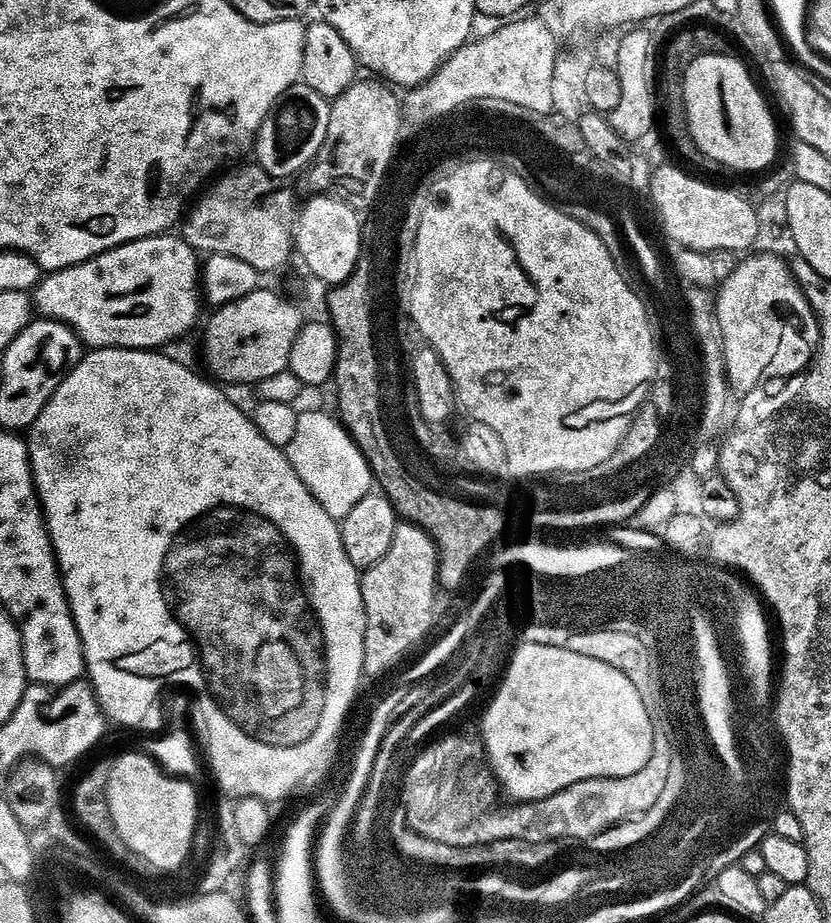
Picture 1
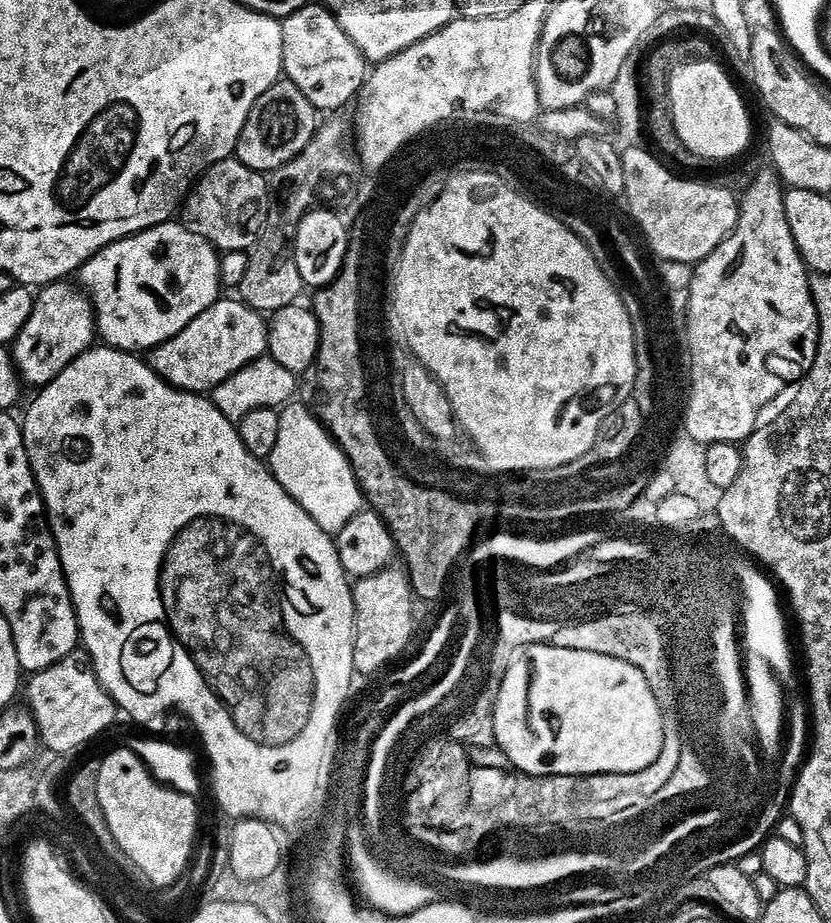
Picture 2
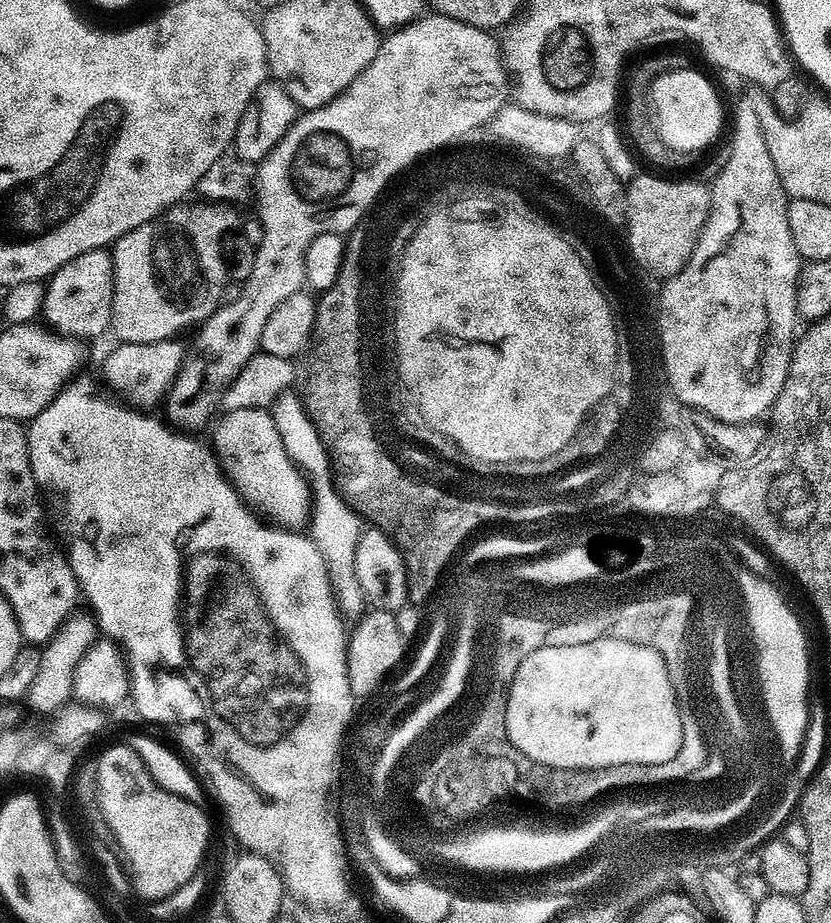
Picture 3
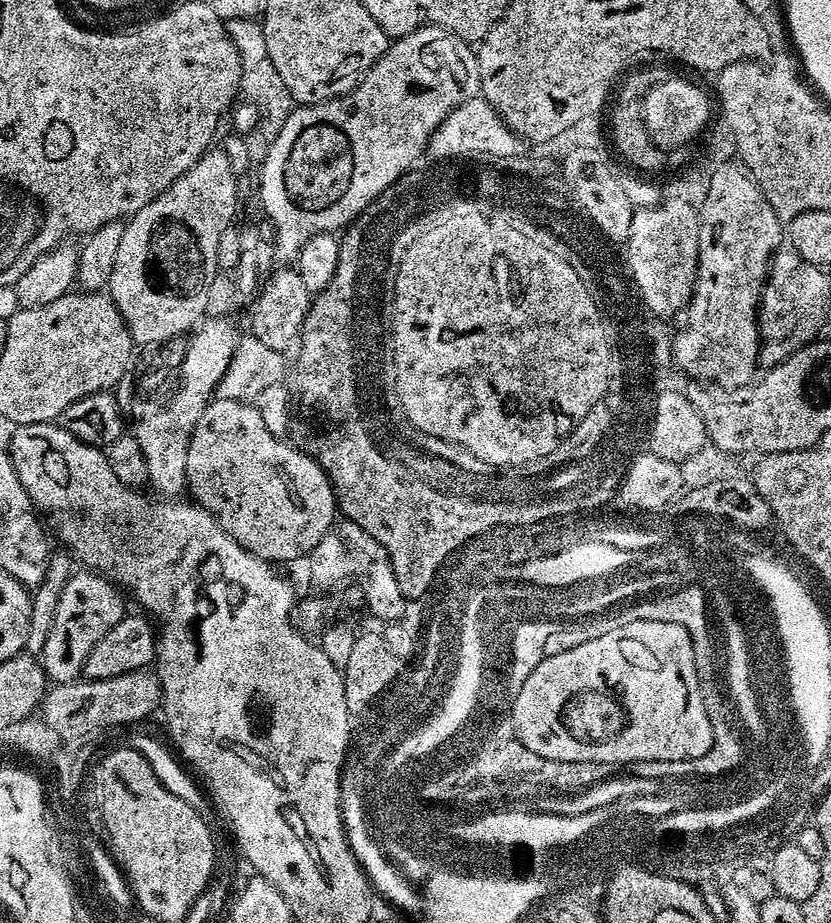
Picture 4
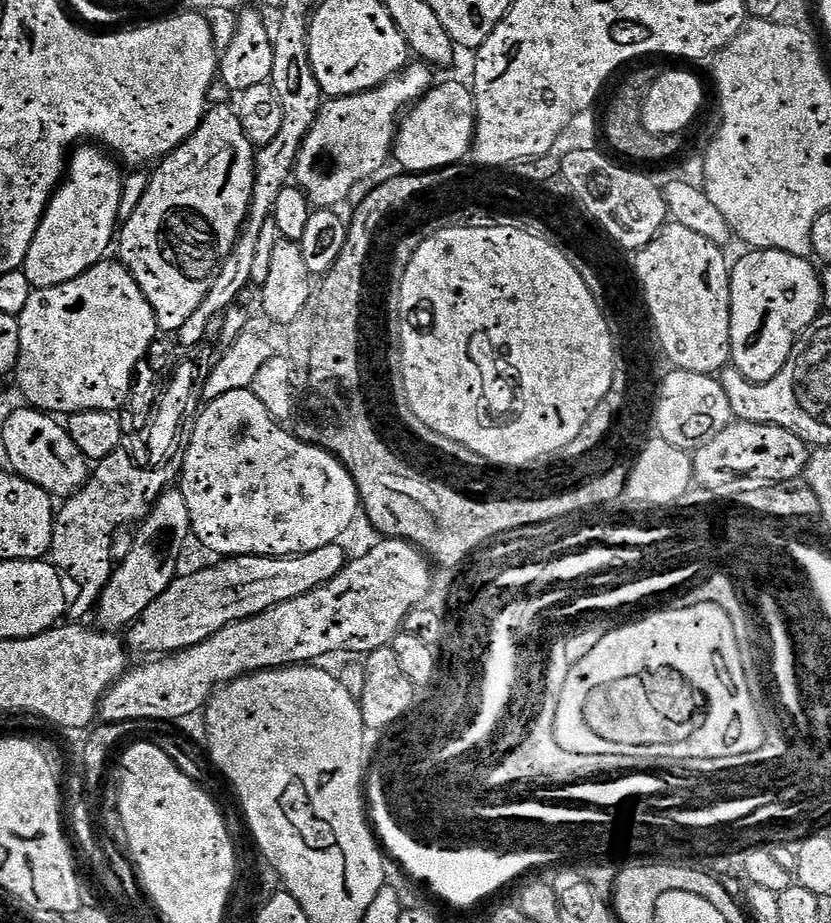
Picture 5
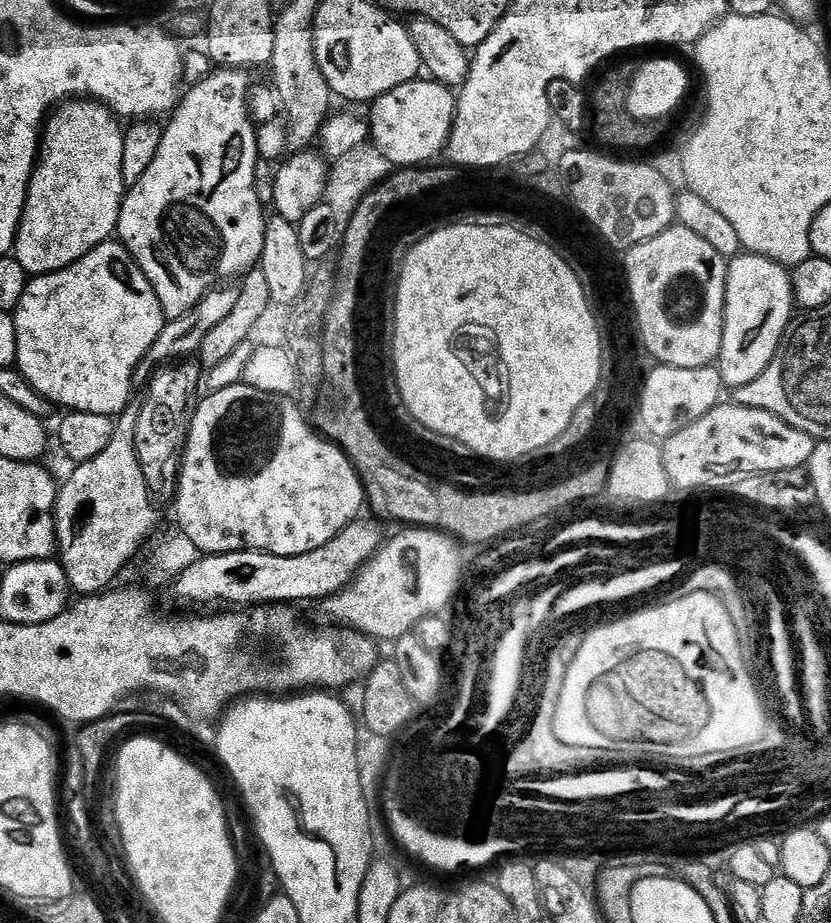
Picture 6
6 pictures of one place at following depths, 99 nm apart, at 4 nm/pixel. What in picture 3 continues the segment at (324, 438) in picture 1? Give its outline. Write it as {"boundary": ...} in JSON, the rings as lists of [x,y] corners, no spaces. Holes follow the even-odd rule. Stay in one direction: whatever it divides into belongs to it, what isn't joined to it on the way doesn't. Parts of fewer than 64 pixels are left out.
{"boundary":[[[289,390],[280,396],[270,411],[274,422],[278,426],[278,434],[282,434],[282,446],[286,446],[286,454],[304,474],[312,489],[312,518],[310,521],[310,539],[321,554],[322,562],[328,571],[329,581],[332,583],[332,592],[336,595],[336,606],[345,621],[356,622],[365,615],[366,601],[362,594],[362,586],[358,586],[358,574],[356,573],[356,559],[358,558],[358,542],[364,537],[366,531],[365,521],[361,520],[358,513],[344,499],[340,497],[340,491],[336,489],[332,474],[332,463],[328,461],[328,452],[321,444],[321,438],[312,420],[308,417],[308,411],[304,408],[303,399],[295,396],[295,391]]]}

